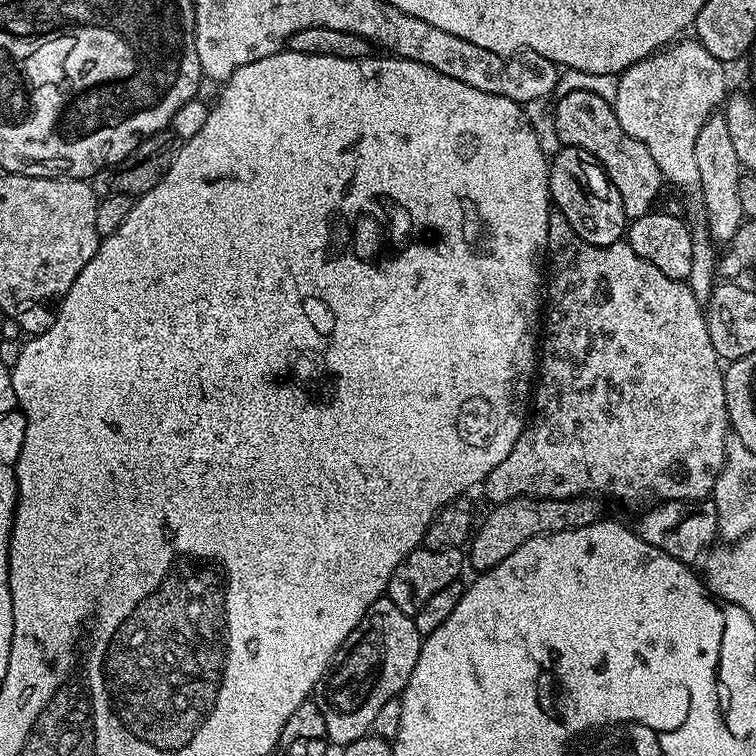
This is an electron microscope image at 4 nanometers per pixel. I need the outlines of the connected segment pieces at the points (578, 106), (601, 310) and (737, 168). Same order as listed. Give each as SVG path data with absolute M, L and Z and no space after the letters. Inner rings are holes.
M576 90L556 100L556 113L552 116L552 128L561 141L561 145L569 148L581 148L604 167L604 173L618 190L618 198L622 198L622 210L629 221L637 220L653 211L656 195L660 192L662 177L658 170L658 162L650 158L650 150L638 142L626 130L622 130L622 122L618 122L616 109L606 98L586 90Z
M561 212L548 214L548 246L552 277L546 280L546 319L542 324L542 339L538 344L538 379L534 384L534 407L530 419L525 423L514 450L490 470L482 485L482 491L492 499L493 505L513 500L519 496L538 498L574 498L591 494L596 498L613 496L616 500L648 506L653 502L666 500L706 500L711 497L712 487L718 474L724 468L726 446L730 439L730 425L726 410L726 390L724 389L724 368L714 346L710 342L708 322L702 301L694 298L692 289L683 280L675 280L655 266L650 266L646 258L638 258L627 242L610 246L594 246L586 242L572 229L570 222Z
M713 114L698 130L698 142L694 142L694 158L698 161L700 186L698 195L704 199L704 216L708 219L707 235L713 241L731 242L738 234L740 225L745 223L746 217L742 210L740 197L740 182L742 167L730 142L729 127L723 114Z

